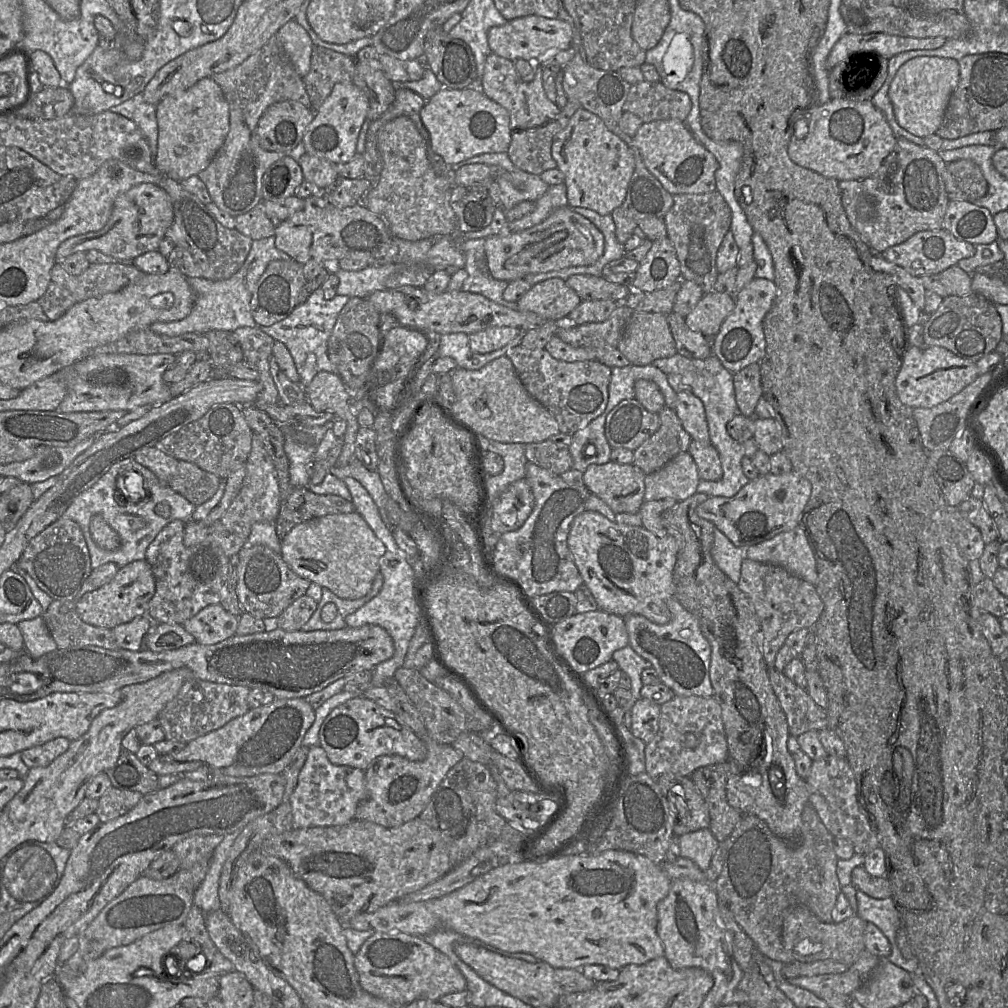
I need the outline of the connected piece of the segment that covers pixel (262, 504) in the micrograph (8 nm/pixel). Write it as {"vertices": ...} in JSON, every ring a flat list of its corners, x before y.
{"vertices":[[253,433,251,451,246,465,246,475,238,495,219,520,229,533,245,540,248,539,251,527,257,522,275,522,280,508,280,493,275,468,261,438]]}

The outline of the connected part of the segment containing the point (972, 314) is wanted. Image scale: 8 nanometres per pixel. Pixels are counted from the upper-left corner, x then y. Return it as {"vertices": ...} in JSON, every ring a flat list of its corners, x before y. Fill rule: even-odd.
{"vertices":[[975,293,945,297,934,313,924,315,923,331,925,346,941,346,974,363,995,351,1003,340,1002,322,995,305]]}

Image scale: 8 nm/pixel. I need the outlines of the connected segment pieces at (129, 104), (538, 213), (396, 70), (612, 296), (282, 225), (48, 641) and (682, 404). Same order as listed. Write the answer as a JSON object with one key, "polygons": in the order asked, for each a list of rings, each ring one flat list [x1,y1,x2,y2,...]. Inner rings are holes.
{"polygons":[[[139,93,125,102,111,107,109,111,118,113,136,123,147,140,151,153,155,158,158,146,156,105,147,103,143,94]],[[565,183,549,186,548,190,535,201,534,209,521,219,506,222,498,235,507,236,542,223,556,209,567,206,567,188]],[[372,45,360,49,355,56,355,60,368,62,380,69,395,84,419,80,425,69,424,63,419,59,400,60,378,53]],[[576,274,570,276,566,283,582,301,612,300,621,303,631,292,630,287,610,282,604,276]],[[289,221,276,223,275,246,301,264,311,257,313,235,308,226,293,225]],[[42,616,23,620,18,624,24,639,24,651,29,657,36,659,57,648]],[[686,391,677,393,675,411,692,439,710,442,705,407,696,395]]]}

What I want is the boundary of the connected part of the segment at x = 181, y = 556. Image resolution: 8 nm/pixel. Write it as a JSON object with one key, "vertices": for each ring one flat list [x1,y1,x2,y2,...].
{"vertices":[[182,520,171,521,157,534,145,552,144,559,151,566,155,578,155,592,147,606,147,615,154,624,182,625,204,607,218,604,234,562,213,541,186,546,183,542,184,526]]}

